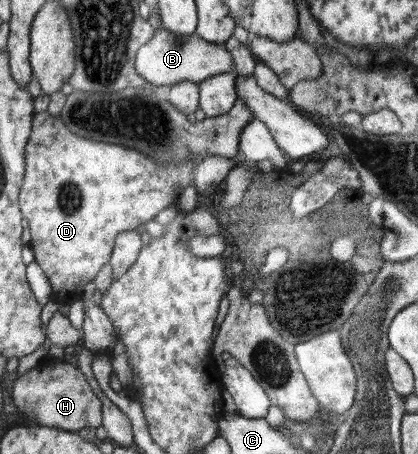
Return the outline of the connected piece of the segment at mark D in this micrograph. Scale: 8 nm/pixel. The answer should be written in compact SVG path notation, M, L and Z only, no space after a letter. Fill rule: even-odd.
M47 111L34 113L31 136L24 152L26 165L19 194L20 211L29 223L29 243L34 260L51 283L53 294L50 298L64 309L70 303L81 300L85 284L95 278L105 263L110 262L117 233L144 226L147 221L155 220L160 210L172 205L177 207L179 196L193 181L198 196L213 204L229 171L235 167L235 161L217 155L202 157L197 166L195 156L183 164L157 166L149 156L133 152L131 148L83 138L68 130L59 116L52 116Z

